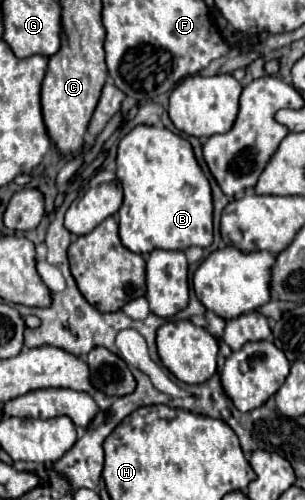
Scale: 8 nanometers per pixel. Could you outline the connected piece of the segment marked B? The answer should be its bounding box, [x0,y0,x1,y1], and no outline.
[116,124,212,256]

